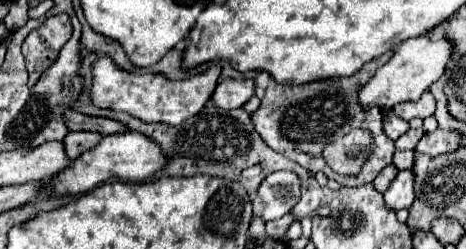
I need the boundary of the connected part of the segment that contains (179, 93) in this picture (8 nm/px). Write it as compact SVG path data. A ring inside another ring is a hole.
M100 57L94 63L94 83L92 83L92 103L98 107L110 107L116 111L128 111L130 115L148 121L148 123L170 123L180 125L182 121L190 119L198 111L204 109L204 105L210 101L218 77L222 73L222 65L214 63L206 71L172 81L162 73L136 73L120 69L110 57Z

